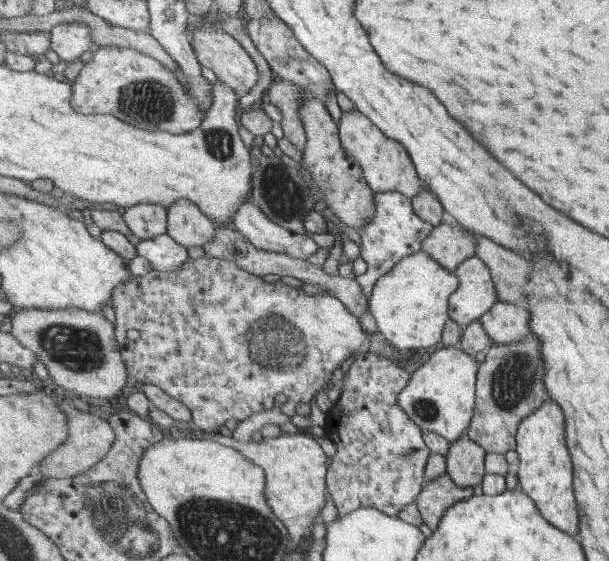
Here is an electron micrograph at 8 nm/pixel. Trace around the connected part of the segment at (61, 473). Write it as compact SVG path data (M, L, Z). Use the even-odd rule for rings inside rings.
M92 412L75 416L69 414L68 418L69 439L57 447L51 455L45 457L36 470L36 472L45 474L51 479L68 479L85 473L105 458L105 455L109 453L109 449L113 447L115 439L117 439L117 434L115 434L108 418L97 418L95 413Z

